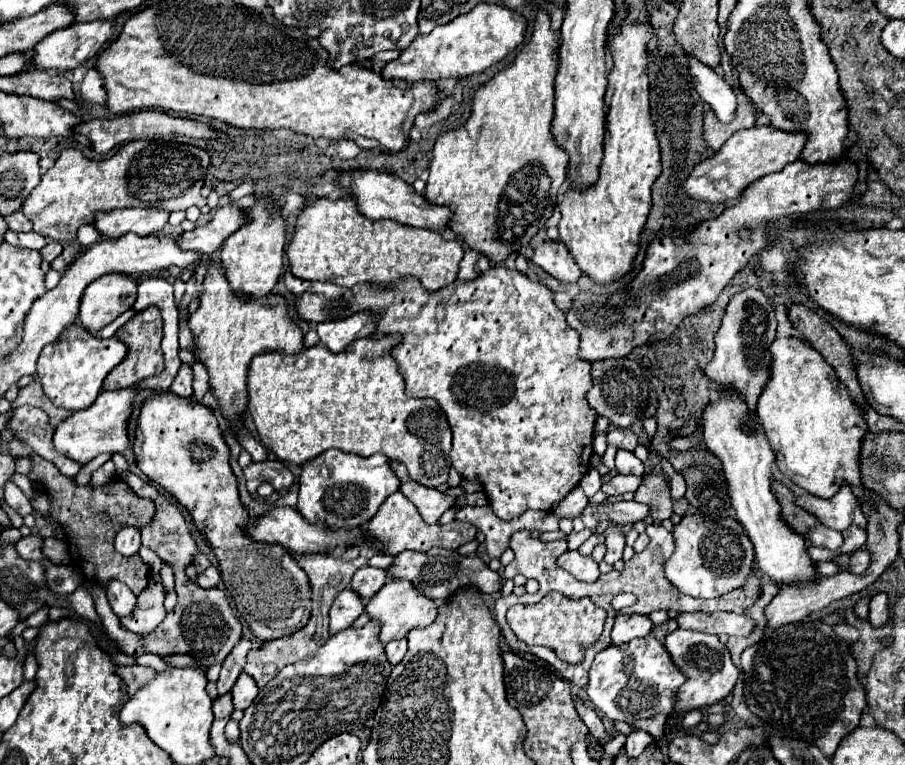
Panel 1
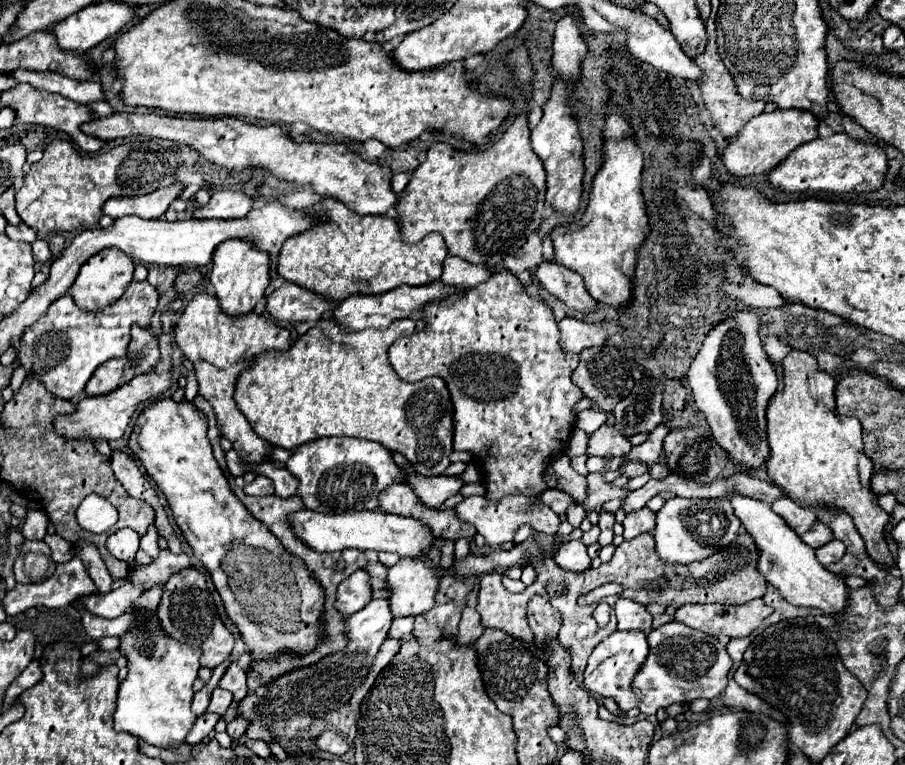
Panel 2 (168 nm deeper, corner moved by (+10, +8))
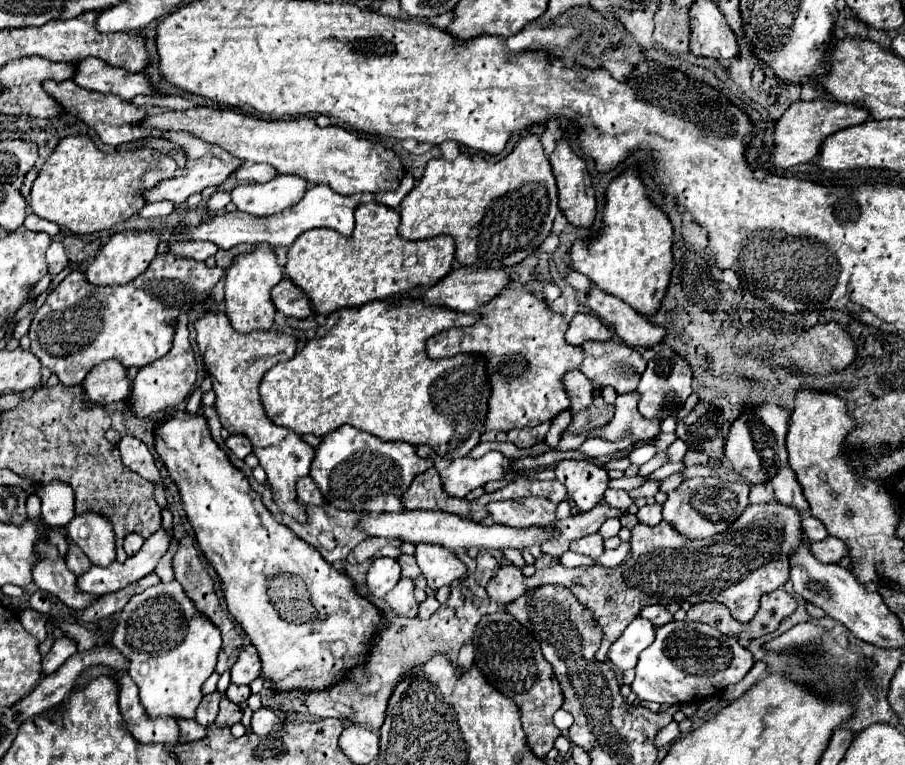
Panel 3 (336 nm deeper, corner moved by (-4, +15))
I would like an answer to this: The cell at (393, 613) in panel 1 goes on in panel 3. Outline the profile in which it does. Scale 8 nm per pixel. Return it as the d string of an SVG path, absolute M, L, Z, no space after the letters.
M430 544L416 546L416 564L428 580L428 588L440 590L442 586L452 586L466 574L466 566L448 548L438 548Z

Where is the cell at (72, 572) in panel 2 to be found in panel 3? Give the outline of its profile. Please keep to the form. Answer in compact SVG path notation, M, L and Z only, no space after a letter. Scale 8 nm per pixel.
M160 528L154 536L150 536L144 542L142 550L138 554L134 554L132 558L128 558L124 564L114 562L108 568L92 564L88 572L84 572L76 578L76 588L80 592L88 592L88 594L96 594L96 596L112 594L124 586L144 578L146 574L154 572L158 560L168 550L168 544L170 544L170 536L164 532L164 528Z

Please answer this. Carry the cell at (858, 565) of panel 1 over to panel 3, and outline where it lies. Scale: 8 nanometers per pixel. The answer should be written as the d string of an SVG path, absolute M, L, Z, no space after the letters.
M828 536L822 542L812 542L812 552L820 562L840 562L848 554L846 548L848 546L834 536Z

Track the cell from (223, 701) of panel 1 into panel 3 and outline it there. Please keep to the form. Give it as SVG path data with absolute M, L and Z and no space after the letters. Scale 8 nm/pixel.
M230 684L228 690L226 690L226 698L232 700L234 704L242 704L244 700L248 700L250 696L250 688L248 686L236 686L236 684Z

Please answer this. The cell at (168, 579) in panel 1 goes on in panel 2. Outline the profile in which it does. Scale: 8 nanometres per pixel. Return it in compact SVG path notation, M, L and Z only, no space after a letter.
M160 585L146 591L144 597L140 597L140 603L128 609L142 615L142 621L136 625L136 629L130 629L128 633L118 637L118 649L128 659L128 675L120 683L120 695L114 711L114 729L130 733L150 745L174 747L178 743L184 743L188 731L196 721L190 705L194 697L192 683L198 677L198 659L202 651L188 643L176 641L166 635L166 631L162 631L162 625L156 617L160 597Z

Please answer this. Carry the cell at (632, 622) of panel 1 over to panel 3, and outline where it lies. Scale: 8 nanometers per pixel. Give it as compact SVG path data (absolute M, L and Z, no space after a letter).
M654 604L654 606L646 606L646 608L642 608L640 616L646 618L646 620L650 620L654 626L664 626L664 624L668 624L668 622L672 620L672 614L670 614L664 606L660 606L660 604Z

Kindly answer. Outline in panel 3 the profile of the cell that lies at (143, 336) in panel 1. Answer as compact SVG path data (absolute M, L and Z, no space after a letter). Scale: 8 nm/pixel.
M106 360L86 378L84 394L90 402L98 404L122 402L130 394L130 384L128 368L120 360Z

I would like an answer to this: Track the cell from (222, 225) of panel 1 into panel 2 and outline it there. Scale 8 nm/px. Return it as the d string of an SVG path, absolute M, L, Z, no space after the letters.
M216 191L210 203L194 211L196 219L240 219L252 209L252 197L242 191Z

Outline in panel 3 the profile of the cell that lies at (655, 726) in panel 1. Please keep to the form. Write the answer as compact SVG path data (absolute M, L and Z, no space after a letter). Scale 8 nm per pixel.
M672 620L656 628L656 640L646 648L636 666L632 692L640 702L684 704L718 694L730 684L740 682L752 668L752 654L738 644L734 636L724 636L720 630L700 622Z

